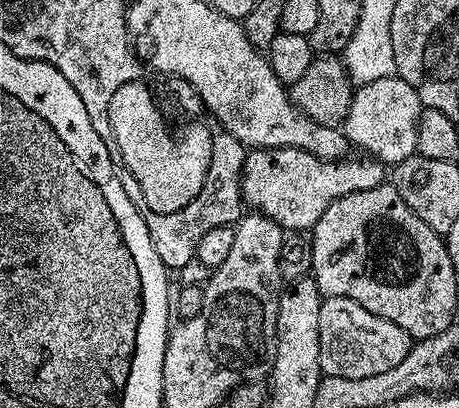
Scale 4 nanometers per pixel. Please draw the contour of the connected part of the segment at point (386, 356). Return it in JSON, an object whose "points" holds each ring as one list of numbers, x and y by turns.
{"points":[[328,296,320,306,320,370,323,376,336,378,369,378,371,374,384,374,384,370,392,370,392,366,400,366,412,347,412,338,396,322,388,322,388,318,380,318,372,314,372,310,364,310,360,302,352,302,352,298]]}

